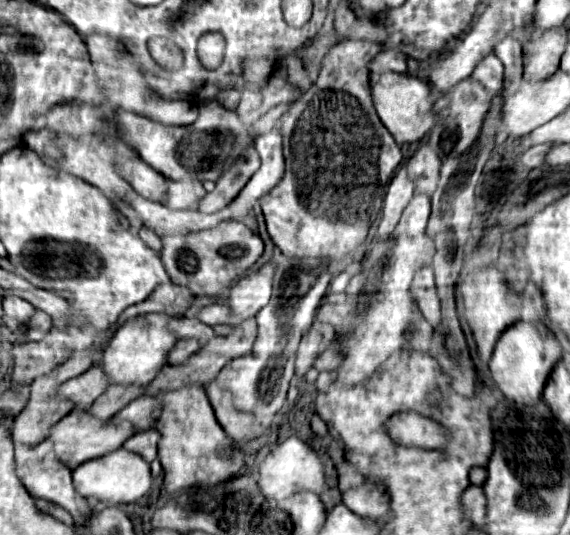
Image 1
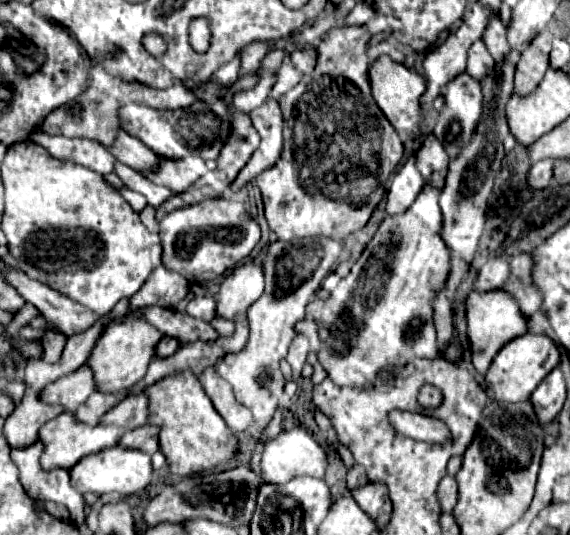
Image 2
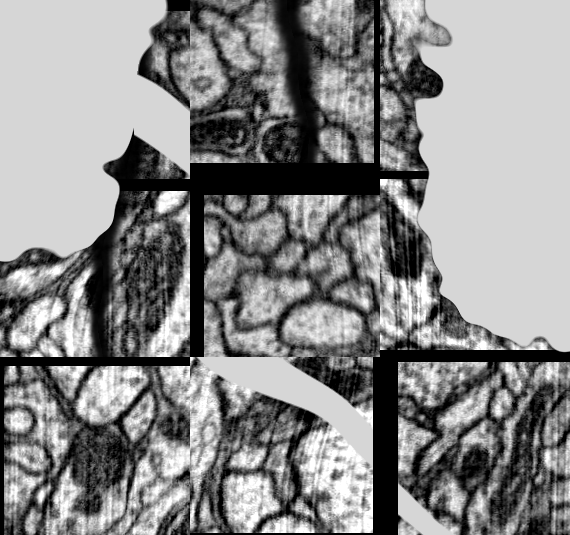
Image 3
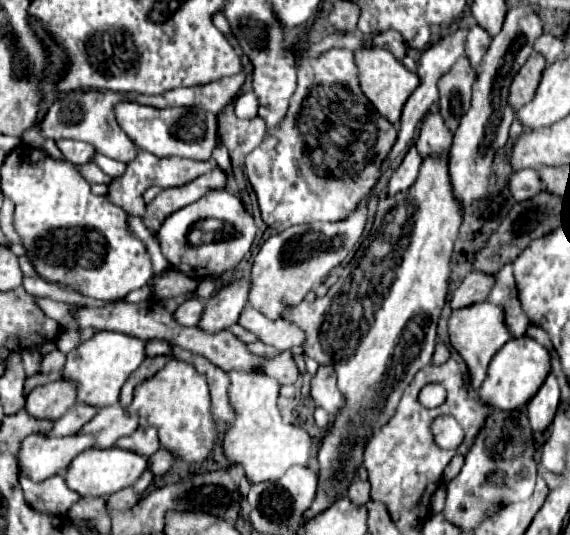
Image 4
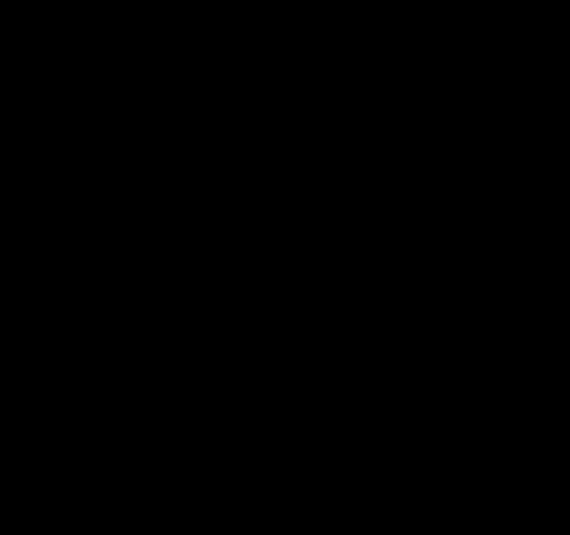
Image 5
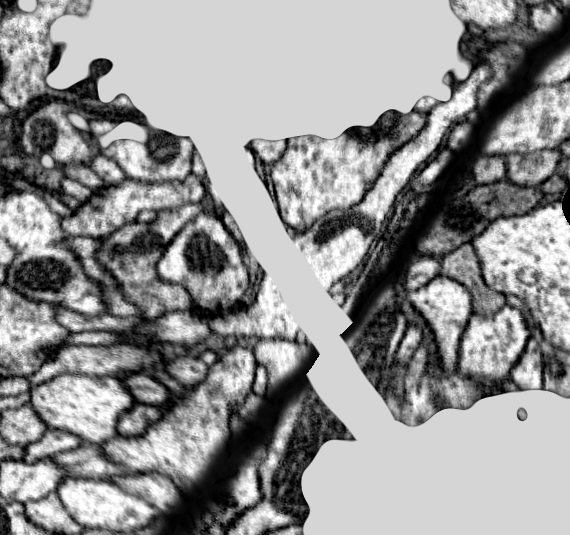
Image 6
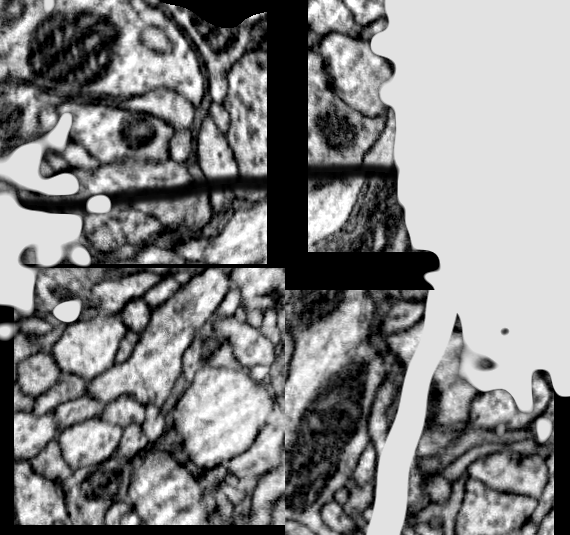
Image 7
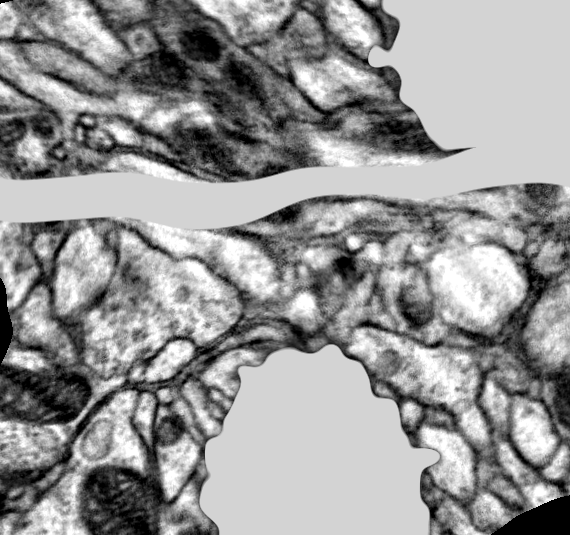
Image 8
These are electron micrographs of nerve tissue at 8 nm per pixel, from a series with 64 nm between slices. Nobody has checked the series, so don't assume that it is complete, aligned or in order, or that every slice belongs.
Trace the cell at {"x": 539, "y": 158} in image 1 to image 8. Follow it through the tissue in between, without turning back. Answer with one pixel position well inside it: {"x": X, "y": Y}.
{"x": 142, "y": 40}

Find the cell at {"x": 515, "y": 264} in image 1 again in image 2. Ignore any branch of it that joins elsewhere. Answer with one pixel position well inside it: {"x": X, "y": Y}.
{"x": 520, "y": 284}

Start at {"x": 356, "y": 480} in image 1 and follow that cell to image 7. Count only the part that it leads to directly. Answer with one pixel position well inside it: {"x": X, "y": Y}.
{"x": 334, "y": 517}

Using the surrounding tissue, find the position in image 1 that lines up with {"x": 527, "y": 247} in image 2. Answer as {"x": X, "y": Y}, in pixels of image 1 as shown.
{"x": 508, "y": 227}

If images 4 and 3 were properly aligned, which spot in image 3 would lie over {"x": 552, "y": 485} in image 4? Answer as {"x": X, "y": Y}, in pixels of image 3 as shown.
{"x": 143, "y": 498}

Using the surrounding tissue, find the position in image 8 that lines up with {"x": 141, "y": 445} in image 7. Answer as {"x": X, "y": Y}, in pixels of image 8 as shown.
{"x": 520, "y": 364}

